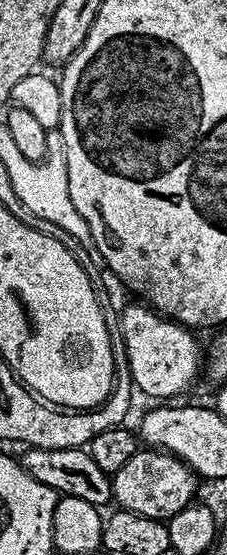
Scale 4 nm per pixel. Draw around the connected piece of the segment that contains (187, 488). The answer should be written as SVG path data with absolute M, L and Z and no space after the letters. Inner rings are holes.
M139 449L111 476L113 484L112 502L122 511L134 511L148 519L167 521L175 513L194 502L197 491L198 476L181 459L168 455L166 451L156 449Z

